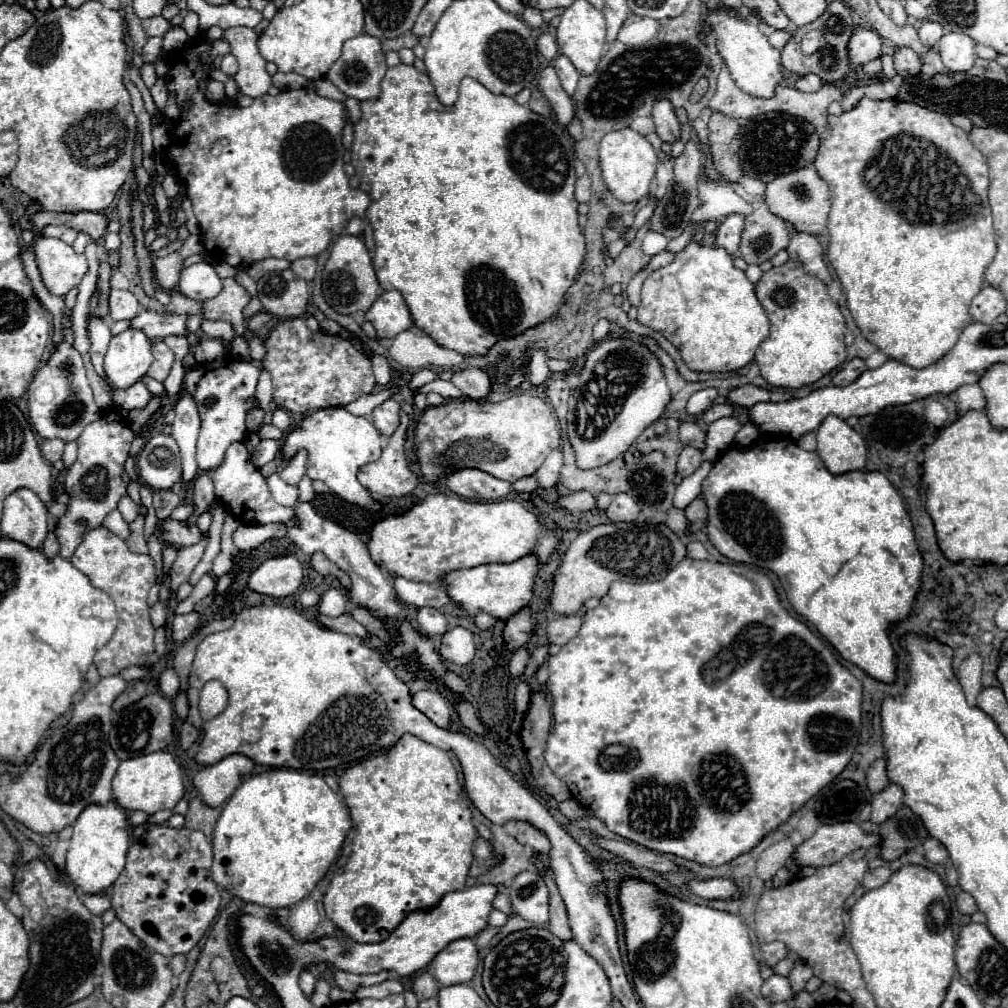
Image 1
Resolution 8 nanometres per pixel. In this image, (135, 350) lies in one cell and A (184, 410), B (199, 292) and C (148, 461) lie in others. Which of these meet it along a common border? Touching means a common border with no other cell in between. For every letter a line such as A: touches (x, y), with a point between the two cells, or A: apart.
A: apart
B: apart
C: apart

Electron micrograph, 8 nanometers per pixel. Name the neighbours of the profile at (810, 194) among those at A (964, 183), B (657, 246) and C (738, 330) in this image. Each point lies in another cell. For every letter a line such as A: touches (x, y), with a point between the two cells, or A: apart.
A: touches (827, 187)
B: apart
C: apart

